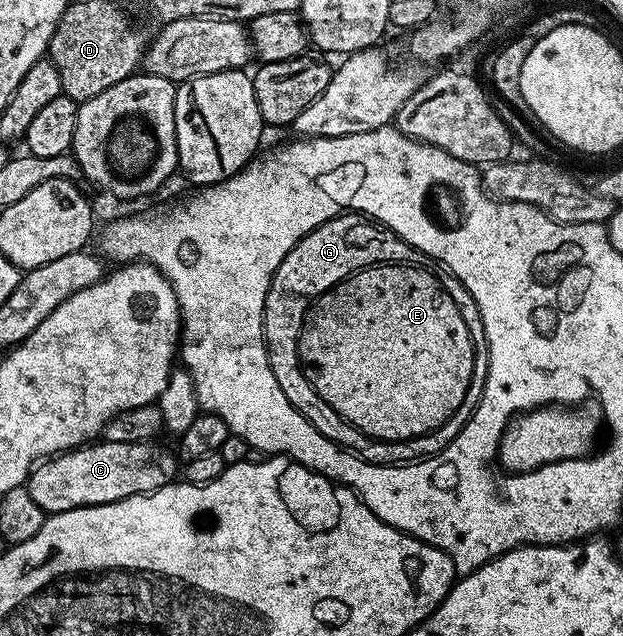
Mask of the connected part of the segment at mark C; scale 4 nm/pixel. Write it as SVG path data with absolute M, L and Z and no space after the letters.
M102 439L67 449L65 453L35 464L24 487L47 515L89 505L107 505L137 493L151 493L171 484L177 478L174 476L180 473L179 458L171 450L170 454L154 444L158 443L116 443Z

